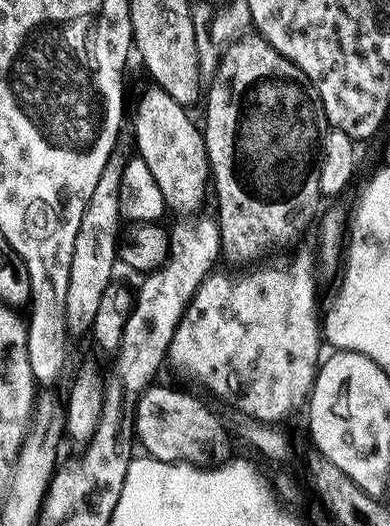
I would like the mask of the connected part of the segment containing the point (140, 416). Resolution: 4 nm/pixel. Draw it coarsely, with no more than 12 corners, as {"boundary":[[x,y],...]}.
{"boundary":[[148,387],[134,435],[151,458],[201,469],[233,458],[202,400]]}

